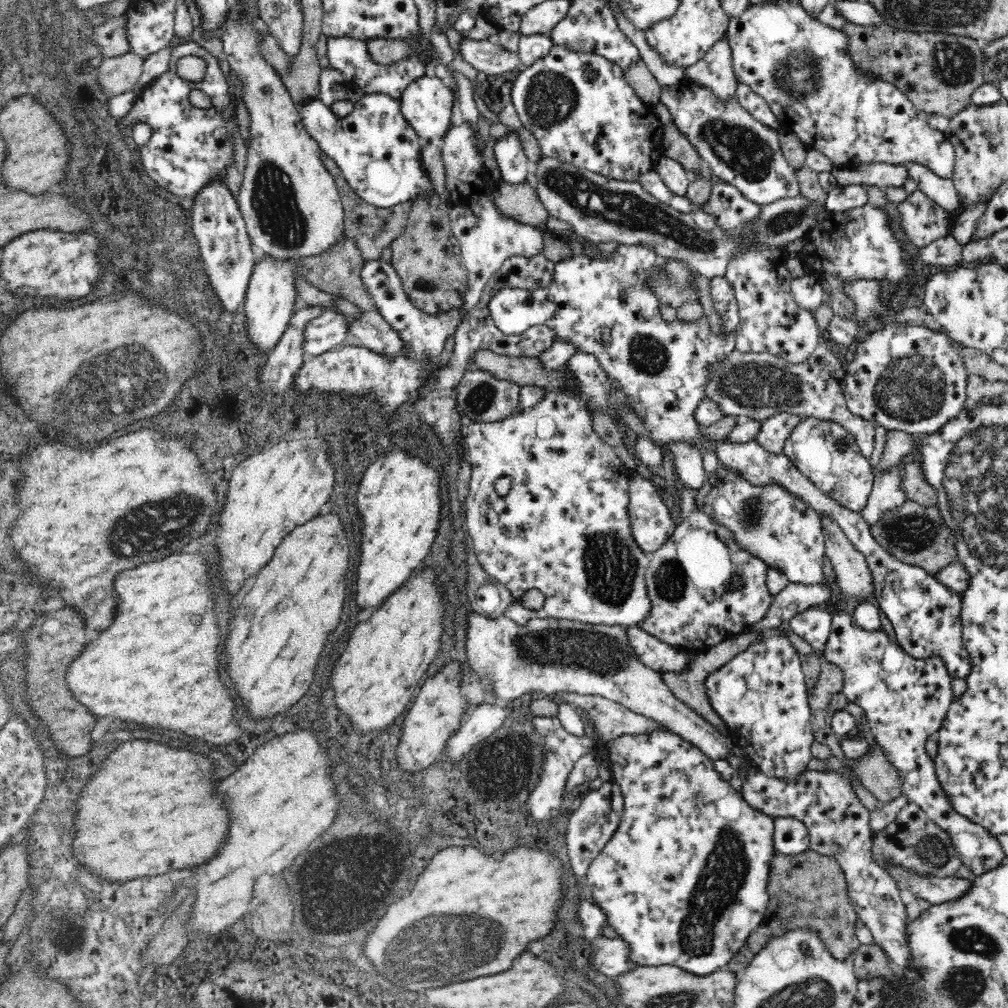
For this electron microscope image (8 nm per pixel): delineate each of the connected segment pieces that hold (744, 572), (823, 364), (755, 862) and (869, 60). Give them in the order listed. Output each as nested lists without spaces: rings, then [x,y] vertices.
[[[684,488],[681,491],[683,521],[658,550],[649,554],[644,587],[650,601],[650,610],[642,620],[630,626],[684,653],[698,655],[724,639],[747,632],[762,622],[773,605],[775,595],[770,592],[767,583],[768,569],[771,567],[769,563],[740,546],[733,530],[708,517],[705,512],[692,510],[696,494],[692,489]]]
[[[826,337],[820,338],[815,351],[806,362],[801,364],[785,363],[770,353],[754,352],[753,350],[738,350],[735,346],[724,353],[722,358],[712,360],[703,367],[705,371],[704,397],[710,399],[718,411],[724,415],[734,415],[741,418],[768,418],[780,411],[799,412],[802,418],[815,416],[816,418],[831,418],[847,426],[855,435],[862,454],[870,457],[876,448],[876,427],[872,420],[856,416],[848,407],[845,399],[845,372],[844,364],[831,346],[826,343]]]
[[[658,732],[658,734],[644,734],[644,736],[624,734],[613,739],[610,746],[611,755],[607,761],[607,770],[622,788],[625,809],[616,832],[600,855],[592,861],[583,878],[588,897],[603,906],[609,918],[609,925],[619,933],[620,937],[630,943],[633,961],[637,966],[675,964],[696,974],[712,972],[718,966],[725,966],[732,958],[732,954],[742,946],[742,942],[746,940],[749,933],[762,924],[769,907],[771,898],[767,888],[771,881],[775,860],[779,855],[774,840],[774,819],[754,810],[741,793],[734,790],[728,781],[722,779],[720,772],[716,770],[715,761],[672,732],[662,732],[662,734]]]
[[[852,23],[852,26],[848,24],[843,32],[851,38],[850,49],[855,65],[898,86],[918,110],[938,113],[951,119],[971,103],[975,90],[985,83],[982,68],[984,60],[974,39],[952,34],[900,31],[892,26],[876,26],[876,28],[872,26],[870,28],[855,23]]]

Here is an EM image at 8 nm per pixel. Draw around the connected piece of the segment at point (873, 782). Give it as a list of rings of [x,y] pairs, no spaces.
[[[876,745],[872,748],[872,754],[858,761],[848,760],[848,763],[854,768],[861,784],[872,792],[879,802],[902,797],[903,787],[899,775],[884,759],[884,754]]]

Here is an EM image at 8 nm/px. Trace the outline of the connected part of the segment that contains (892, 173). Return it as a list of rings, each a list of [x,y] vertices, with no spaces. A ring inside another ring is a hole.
[[[878,162],[860,164],[850,169],[833,167],[830,173],[836,182],[842,186],[867,184],[876,185],[882,189],[902,188],[906,179],[910,178],[909,168],[906,165],[892,166],[892,164],[878,164]]]

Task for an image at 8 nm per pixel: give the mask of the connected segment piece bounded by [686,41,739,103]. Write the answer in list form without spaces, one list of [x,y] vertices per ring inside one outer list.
[[[720,41],[702,60],[686,70],[686,79],[710,91],[716,101],[737,100],[739,82],[732,70],[731,60],[728,43]]]

